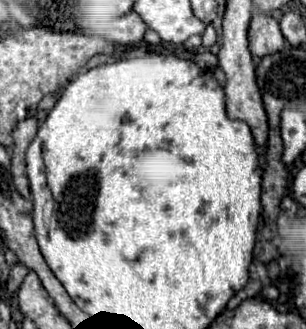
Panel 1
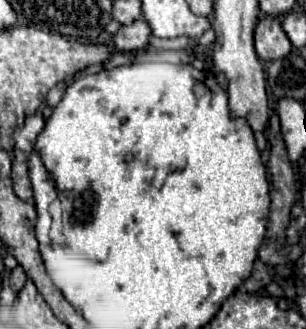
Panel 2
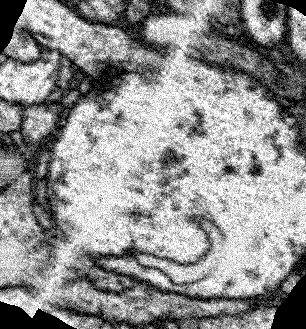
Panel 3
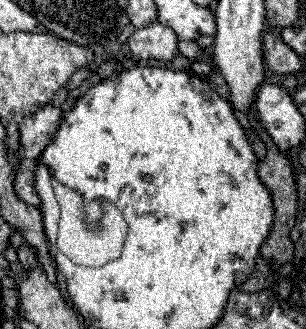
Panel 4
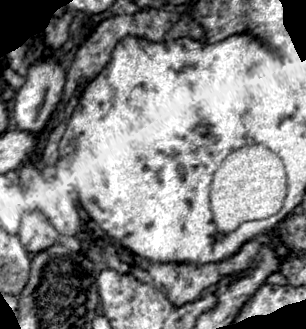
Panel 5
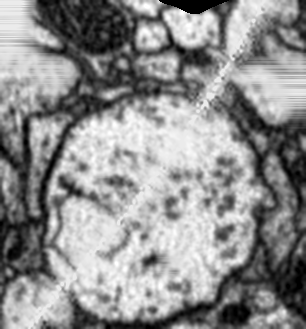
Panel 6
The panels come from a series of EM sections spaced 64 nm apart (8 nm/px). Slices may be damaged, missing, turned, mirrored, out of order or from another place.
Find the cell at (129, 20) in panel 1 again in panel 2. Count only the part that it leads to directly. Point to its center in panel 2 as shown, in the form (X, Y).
(132, 37)

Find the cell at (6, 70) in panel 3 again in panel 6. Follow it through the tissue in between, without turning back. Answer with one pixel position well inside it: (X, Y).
(191, 31)

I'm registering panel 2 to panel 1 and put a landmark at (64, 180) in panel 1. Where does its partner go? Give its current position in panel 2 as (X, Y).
(69, 182)

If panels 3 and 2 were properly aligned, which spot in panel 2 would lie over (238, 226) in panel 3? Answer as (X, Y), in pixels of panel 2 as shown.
(131, 268)

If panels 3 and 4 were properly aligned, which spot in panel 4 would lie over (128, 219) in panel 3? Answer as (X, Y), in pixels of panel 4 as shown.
(88, 169)

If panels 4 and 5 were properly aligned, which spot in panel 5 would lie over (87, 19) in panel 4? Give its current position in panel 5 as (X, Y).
(73, 289)

